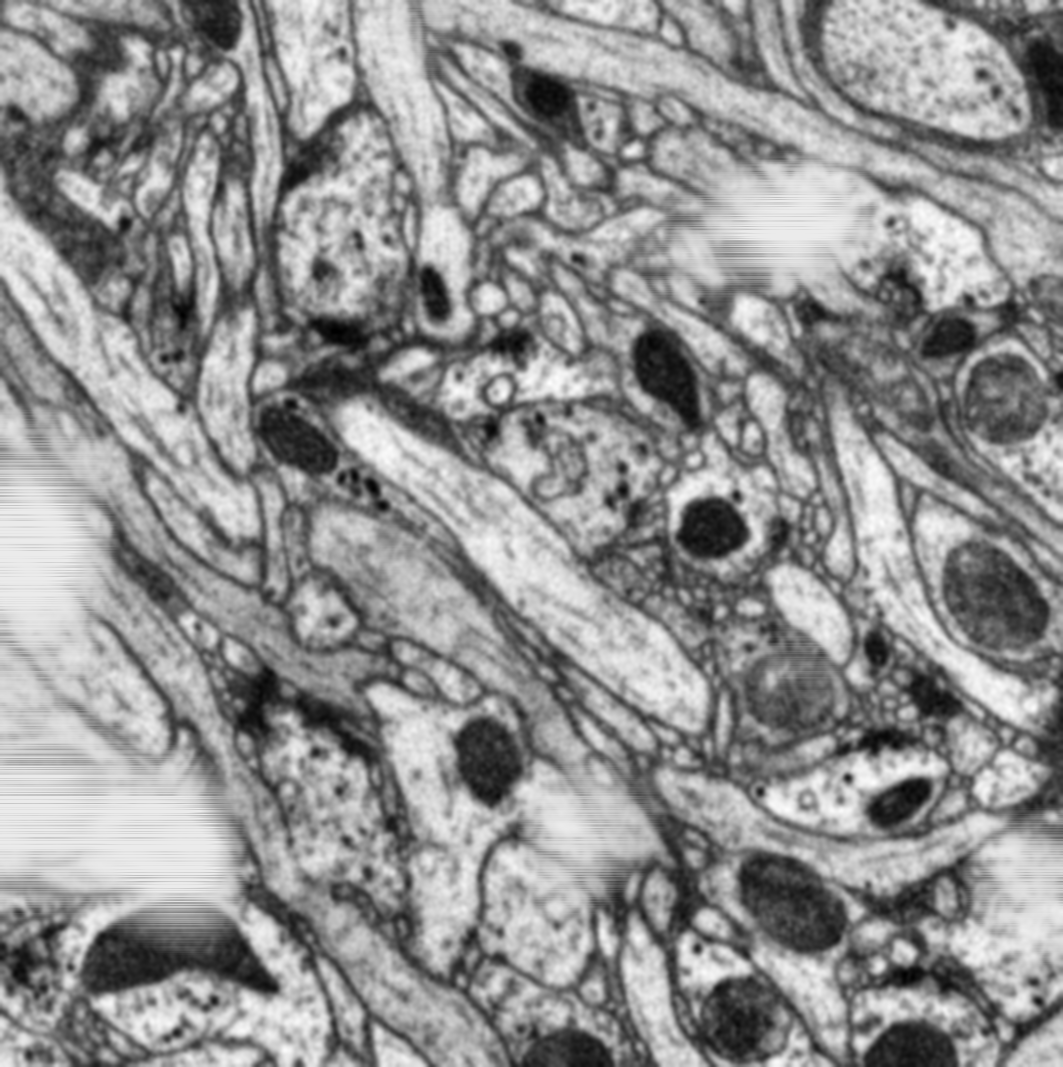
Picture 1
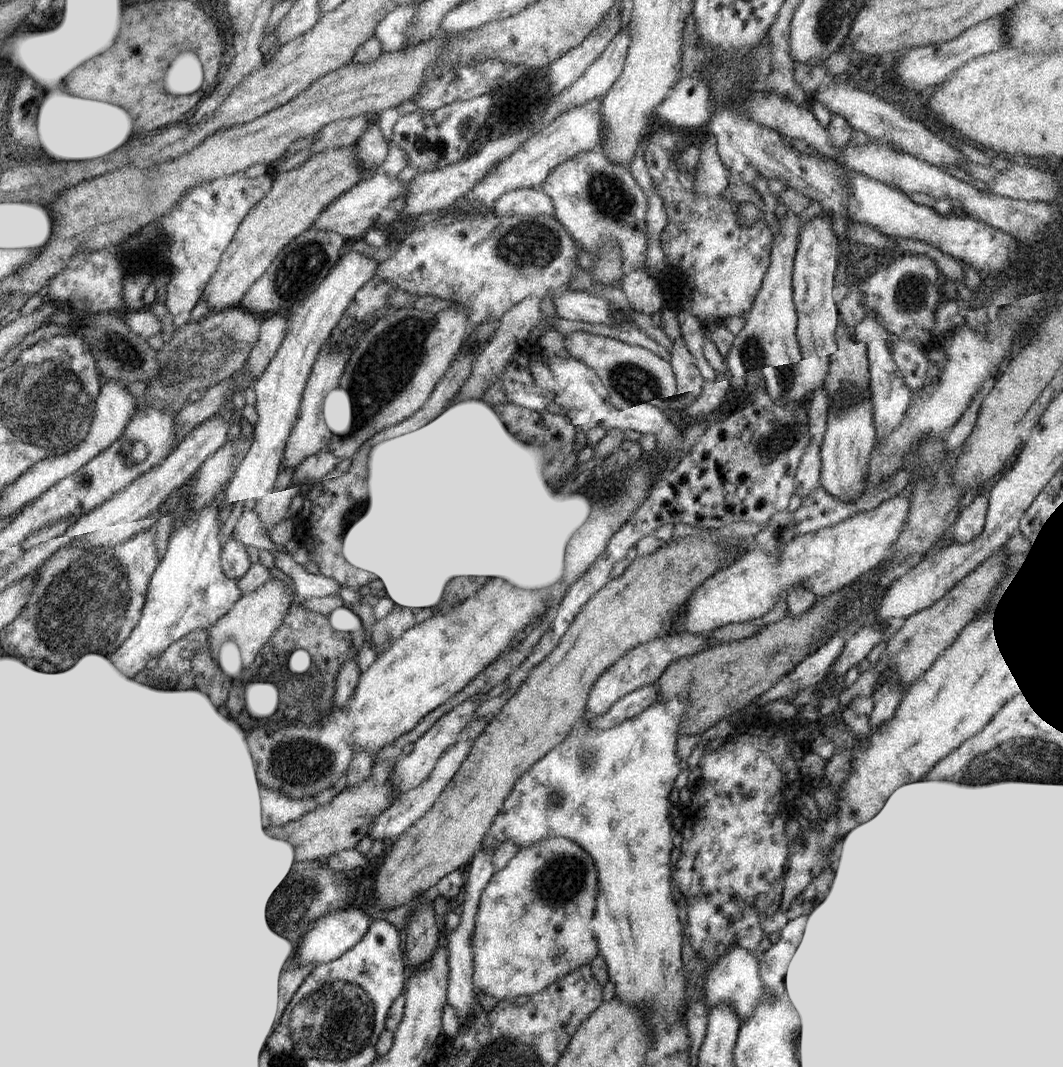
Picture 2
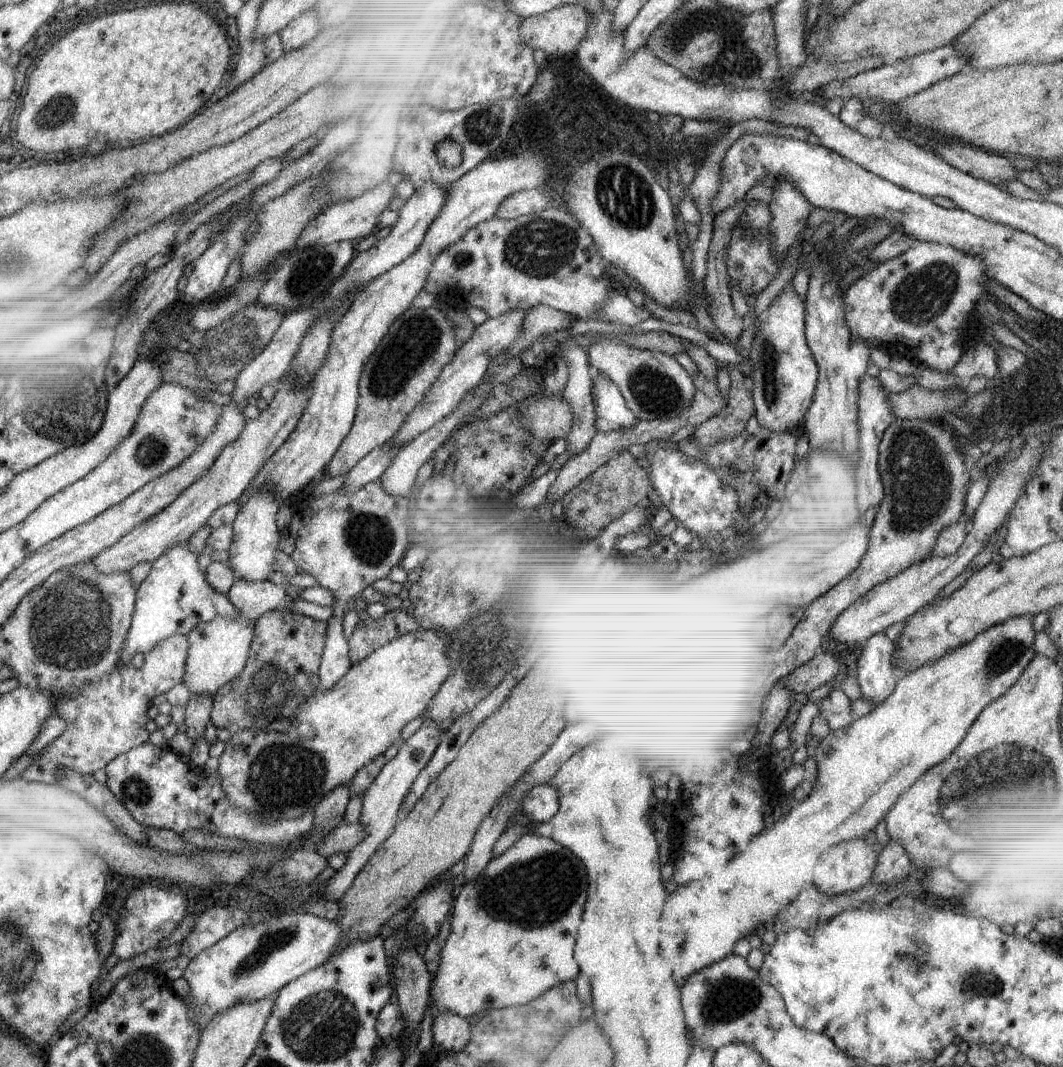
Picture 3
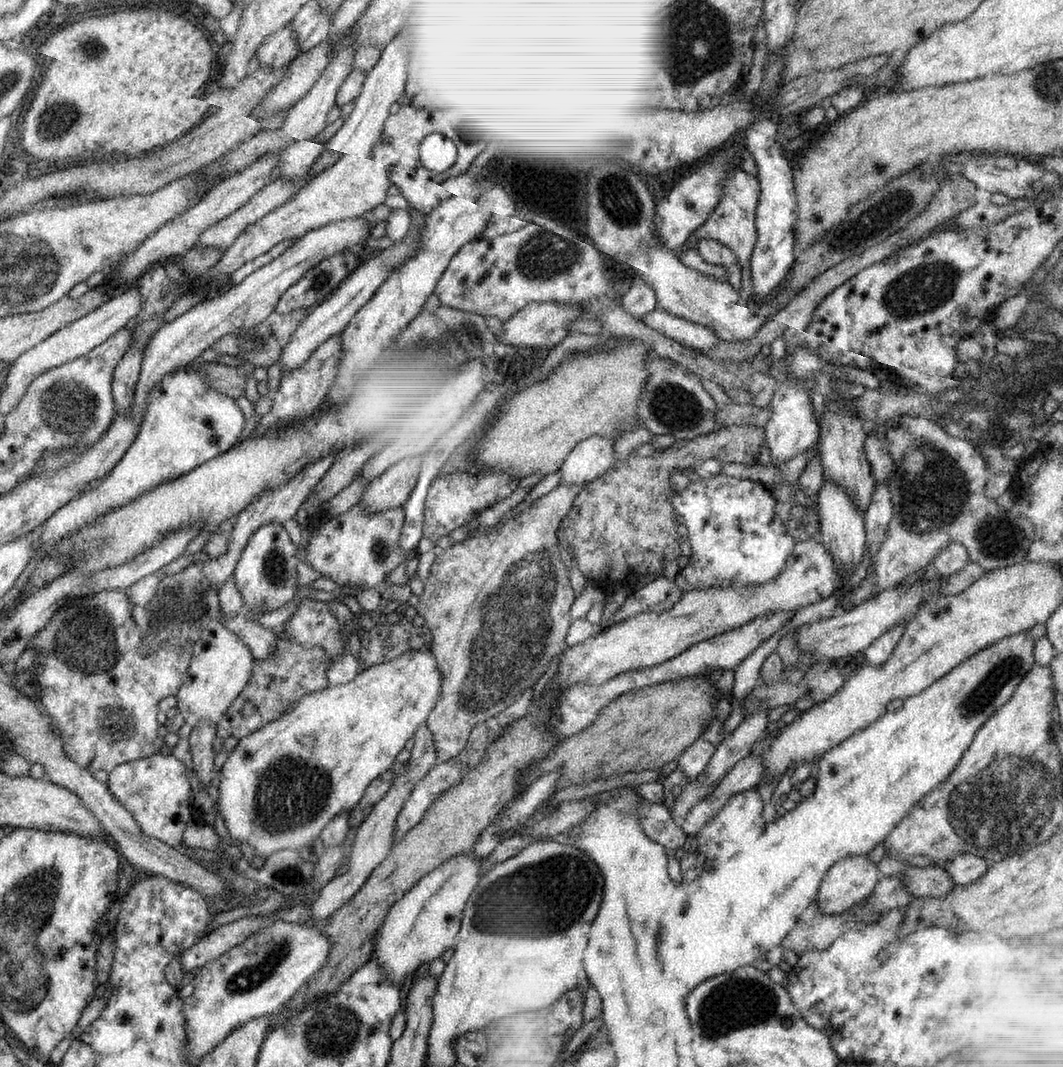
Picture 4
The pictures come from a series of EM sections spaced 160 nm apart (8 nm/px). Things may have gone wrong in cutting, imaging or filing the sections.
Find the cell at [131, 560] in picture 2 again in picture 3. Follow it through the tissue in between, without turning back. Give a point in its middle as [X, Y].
[68, 636]

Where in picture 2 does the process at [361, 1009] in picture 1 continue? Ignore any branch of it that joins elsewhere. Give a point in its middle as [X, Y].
[716, 1065]

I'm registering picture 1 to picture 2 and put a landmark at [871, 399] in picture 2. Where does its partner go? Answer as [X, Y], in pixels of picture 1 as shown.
[205, 402]

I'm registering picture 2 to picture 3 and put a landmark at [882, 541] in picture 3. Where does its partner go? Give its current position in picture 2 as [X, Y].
[896, 538]

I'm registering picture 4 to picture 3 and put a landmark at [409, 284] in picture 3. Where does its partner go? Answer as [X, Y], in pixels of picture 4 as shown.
[419, 287]

